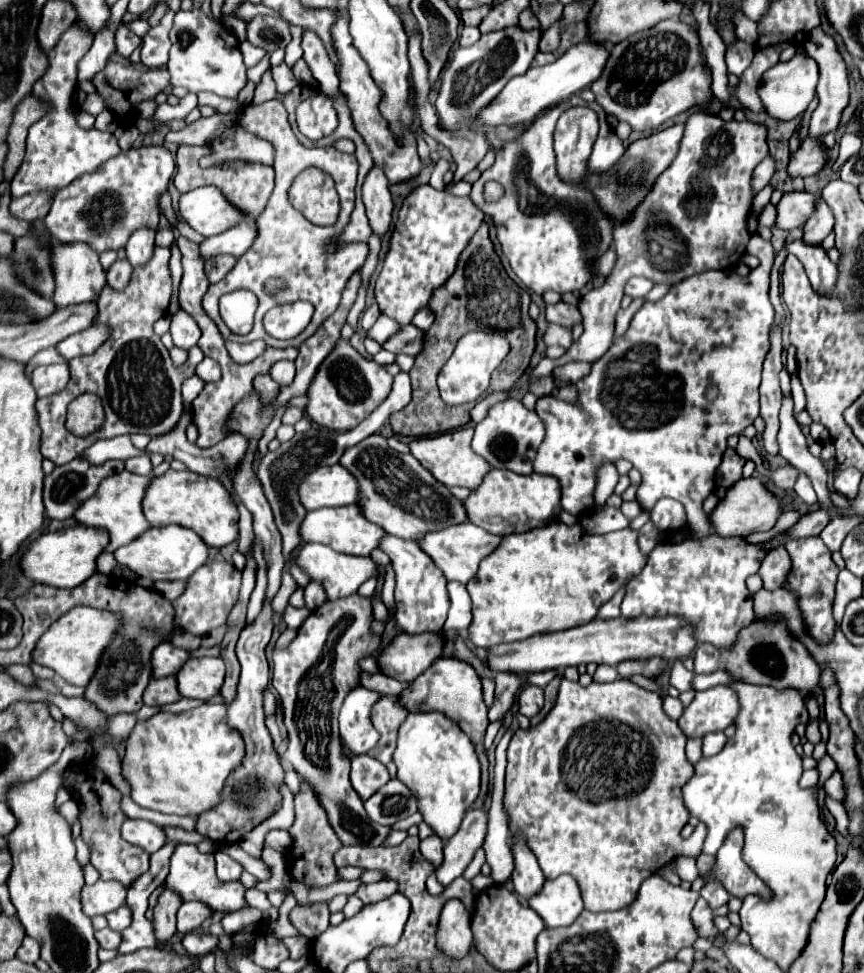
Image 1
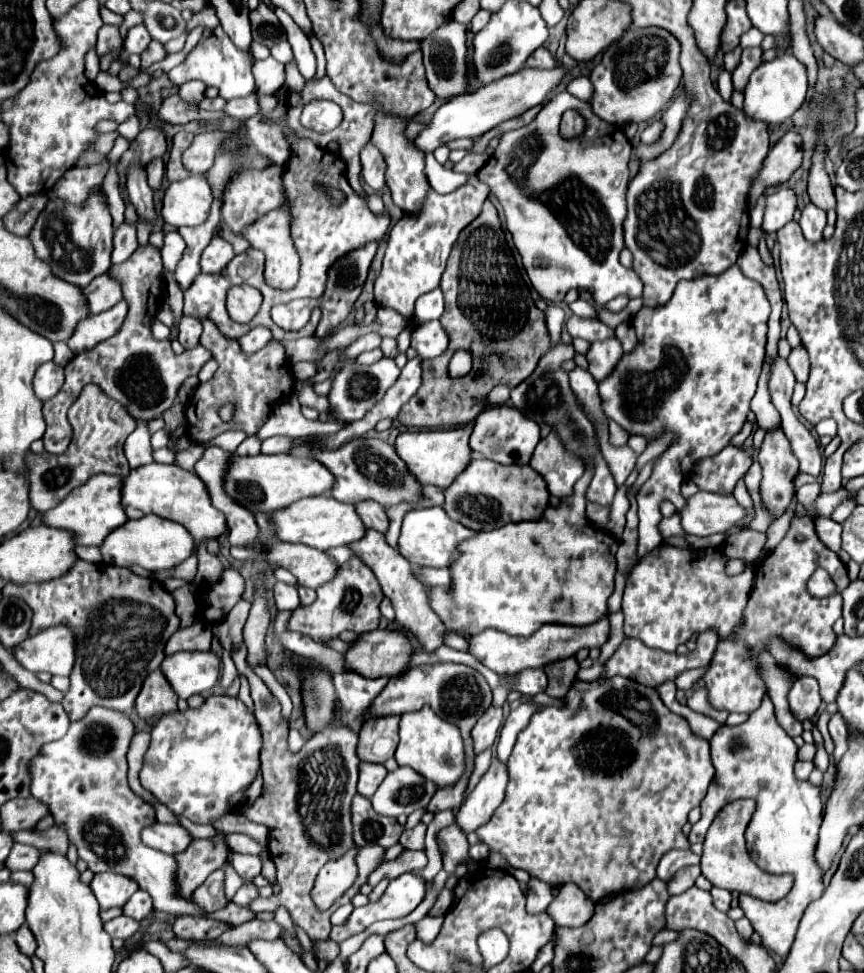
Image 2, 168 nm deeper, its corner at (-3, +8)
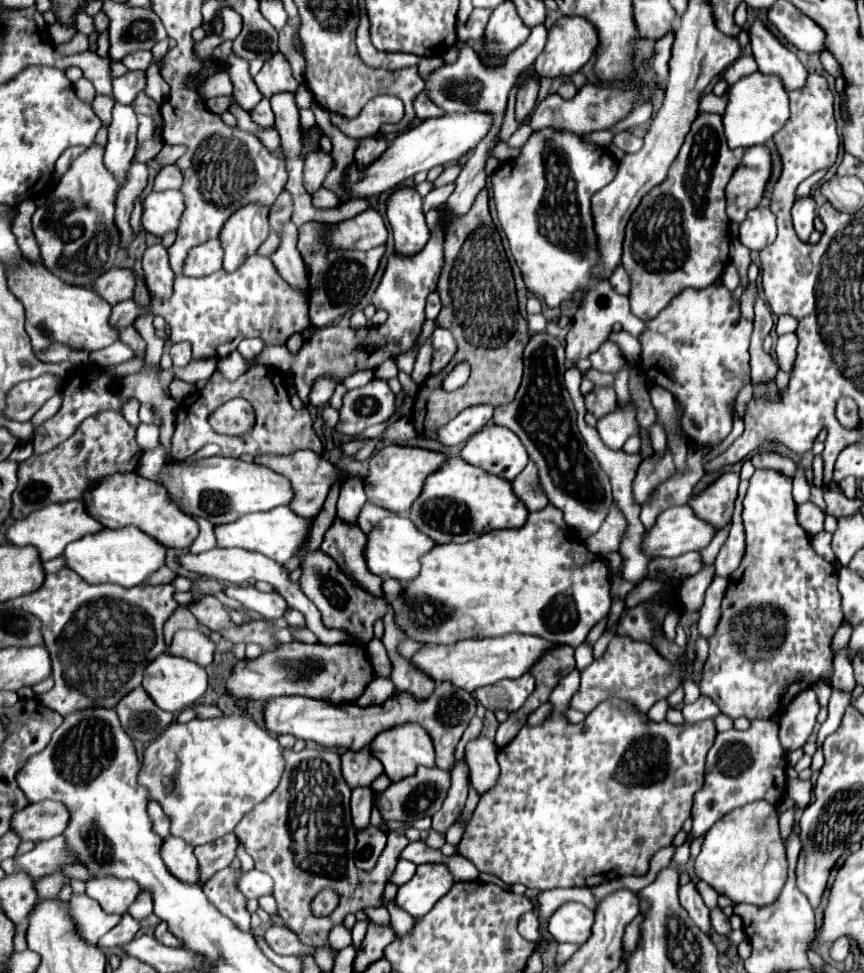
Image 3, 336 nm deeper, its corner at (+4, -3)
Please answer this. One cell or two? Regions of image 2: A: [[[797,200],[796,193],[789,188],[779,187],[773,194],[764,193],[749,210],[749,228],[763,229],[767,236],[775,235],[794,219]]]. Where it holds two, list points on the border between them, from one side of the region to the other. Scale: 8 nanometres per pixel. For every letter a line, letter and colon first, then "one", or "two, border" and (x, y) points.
A: two, border (767, 194), (764, 199), (764, 210), (760, 227)

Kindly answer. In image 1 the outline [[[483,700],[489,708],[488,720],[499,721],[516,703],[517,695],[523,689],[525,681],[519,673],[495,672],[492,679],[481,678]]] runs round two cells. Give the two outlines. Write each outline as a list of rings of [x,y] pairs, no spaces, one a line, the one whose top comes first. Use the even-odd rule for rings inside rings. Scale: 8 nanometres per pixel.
[[[504,671],[495,672],[495,699],[488,711],[490,722],[499,721],[516,703],[517,695],[523,689],[525,681],[519,673]]]
[[[481,678],[483,688],[483,700],[487,708],[491,708],[495,699],[495,682],[489,678]]]

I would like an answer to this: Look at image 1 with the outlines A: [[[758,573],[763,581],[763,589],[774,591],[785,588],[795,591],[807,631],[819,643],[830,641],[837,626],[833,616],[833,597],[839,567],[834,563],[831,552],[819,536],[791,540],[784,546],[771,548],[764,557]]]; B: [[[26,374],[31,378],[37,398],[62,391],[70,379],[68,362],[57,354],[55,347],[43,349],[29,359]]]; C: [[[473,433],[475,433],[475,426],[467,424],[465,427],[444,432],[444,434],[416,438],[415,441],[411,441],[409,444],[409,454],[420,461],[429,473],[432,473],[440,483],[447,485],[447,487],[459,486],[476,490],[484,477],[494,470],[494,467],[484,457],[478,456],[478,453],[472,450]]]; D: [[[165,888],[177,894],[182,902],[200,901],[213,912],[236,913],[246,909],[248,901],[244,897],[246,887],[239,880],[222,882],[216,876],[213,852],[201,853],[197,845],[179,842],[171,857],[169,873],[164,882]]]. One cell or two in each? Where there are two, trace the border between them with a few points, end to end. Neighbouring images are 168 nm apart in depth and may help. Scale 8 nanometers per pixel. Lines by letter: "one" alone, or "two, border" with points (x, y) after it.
A: two, border (782, 547), (787, 551), (791, 560), (791, 570), (785, 580), (784, 587)
B: two, border (64, 362), (58, 361), (56, 363), (39, 365), (32, 371), (31, 377)
C: one
D: one

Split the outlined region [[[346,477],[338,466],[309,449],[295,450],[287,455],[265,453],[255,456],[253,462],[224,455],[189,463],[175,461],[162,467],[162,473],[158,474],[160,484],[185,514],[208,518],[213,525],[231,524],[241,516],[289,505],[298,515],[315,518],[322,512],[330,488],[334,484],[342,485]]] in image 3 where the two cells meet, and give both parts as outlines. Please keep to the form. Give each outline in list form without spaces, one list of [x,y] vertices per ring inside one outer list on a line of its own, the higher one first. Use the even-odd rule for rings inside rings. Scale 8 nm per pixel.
[[[309,449],[295,450],[287,455],[265,453],[264,455],[255,456],[253,462],[268,466],[272,471],[279,472],[281,475],[288,477],[289,483],[293,486],[293,492],[295,492],[292,503],[289,505],[292,507],[293,512],[297,512],[298,515],[304,517],[317,517],[322,512],[322,506],[326,502],[330,488],[334,484],[342,485],[347,477],[347,474],[340,470],[338,466]]]
[[[224,455],[211,456],[189,463],[175,461],[171,465],[162,467],[158,480],[166,487],[168,495],[180,505],[185,514],[208,518],[213,525],[231,524],[241,516],[289,506],[295,495],[287,476],[272,471],[268,466],[256,462],[244,462],[240,457],[232,458]]]

